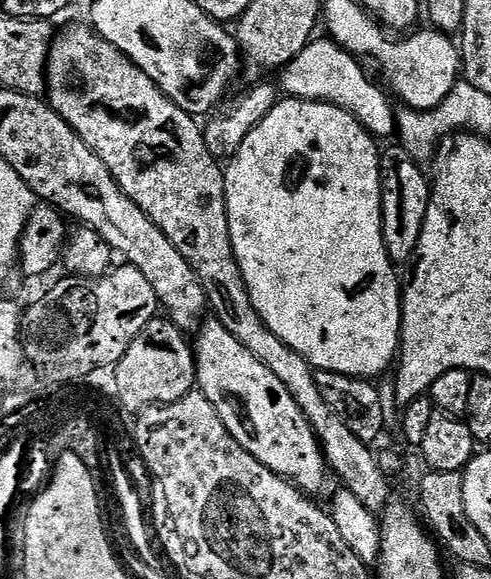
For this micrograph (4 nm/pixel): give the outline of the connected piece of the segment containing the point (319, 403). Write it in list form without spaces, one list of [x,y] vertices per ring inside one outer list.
[[[90,24],[71,25],[56,36],[47,52],[46,100],[77,131],[115,177],[115,182],[161,227],[204,281],[210,296],[219,304],[217,320],[293,395],[297,407],[309,419],[327,458],[330,472],[340,477],[344,488],[353,491],[365,507],[386,510],[392,482],[381,473],[376,454],[366,441],[349,431],[347,420],[325,401],[317,387],[316,370],[293,347],[281,343],[261,319],[251,302],[239,270],[229,235],[224,166],[209,151],[200,122],[181,111],[117,47],[99,36]]]

